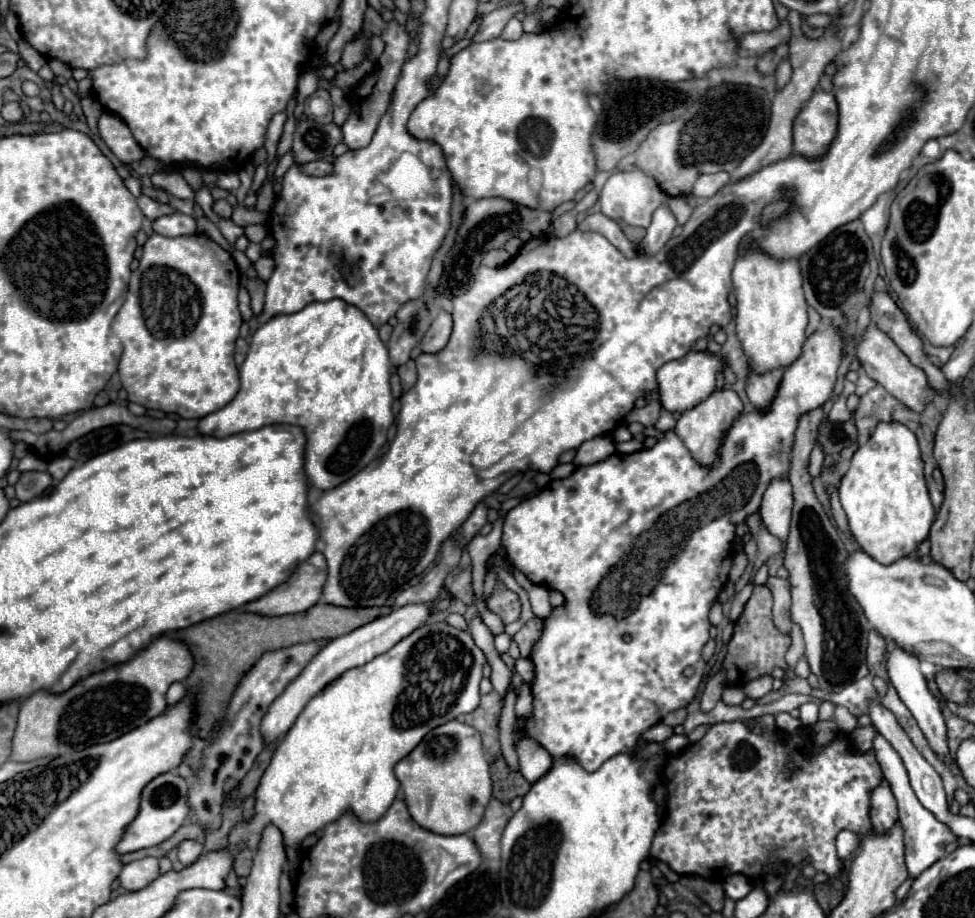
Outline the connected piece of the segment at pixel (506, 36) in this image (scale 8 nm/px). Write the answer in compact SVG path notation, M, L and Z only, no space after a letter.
M513 18L513 20L509 20L509 24L505 26L505 30L503 30L501 38L503 38L503 40L517 40L517 38L521 38L521 34L523 34L521 20Z

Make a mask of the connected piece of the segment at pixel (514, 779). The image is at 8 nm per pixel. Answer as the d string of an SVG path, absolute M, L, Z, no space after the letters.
M497 756L493 762L493 796L501 802L511 802L517 796L525 796L529 792L531 784L521 776L521 772L515 772L507 766L503 756Z

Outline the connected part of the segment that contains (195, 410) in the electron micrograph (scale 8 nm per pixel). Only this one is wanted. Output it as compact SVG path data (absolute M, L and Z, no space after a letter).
M151 234L143 246L143 256L139 260L139 268L133 270L131 274L131 282L129 282L129 292L127 292L127 300L121 306L121 310L117 312L115 320L113 320L113 334L121 340L123 344L123 354L119 360L119 378L121 384L125 388L127 384L127 394L129 394L129 402L137 402L145 408L153 408L153 410L163 410L163 412L175 412L181 418L203 418L219 408L223 408L239 390L239 370L237 364L233 360L233 352L235 352L235 340L239 336L239 328L241 328L241 314L239 314L239 302L237 302L237 294L239 294L239 268L233 260L233 256L223 250L217 242L213 242L207 234L193 234L193 236L175 236L175 238L167 238L161 234Z

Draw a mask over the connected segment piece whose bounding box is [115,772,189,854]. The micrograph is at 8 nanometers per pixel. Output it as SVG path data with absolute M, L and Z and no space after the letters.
M165 772L159 774L157 778L153 778L141 792L141 802L139 802L139 812L133 818L133 822L127 824L119 844L115 846L117 854L127 854L127 852L135 852L141 848L149 848L149 846L157 846L163 840L167 840L169 836L173 836L173 832L183 824L183 820L189 814L189 806L187 806L187 782L177 776L175 772Z

